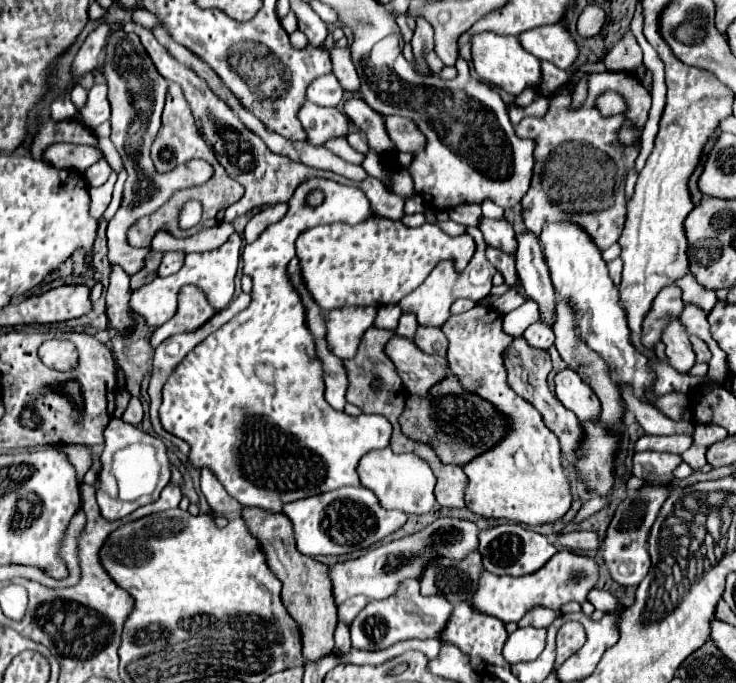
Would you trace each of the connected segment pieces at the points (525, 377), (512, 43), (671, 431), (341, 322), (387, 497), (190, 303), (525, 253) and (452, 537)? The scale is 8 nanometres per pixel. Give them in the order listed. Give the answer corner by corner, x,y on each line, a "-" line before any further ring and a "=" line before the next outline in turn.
519,337
509,347
509,353
505,353
505,365
509,365
509,385
515,389
517,395
521,395
525,401
529,401
541,413
545,425
559,437
561,453
565,455
567,461
573,463
577,459
577,449
581,447
581,441
583,441
583,429
581,429
579,419
575,417
575,413
565,409
561,405
561,401
555,397
555,393
547,385
547,375
553,369
549,353
543,351
543,349
531,347
525,341
525,337
=
477,33
471,39
473,43
473,65
479,77
487,83
505,89
511,95
519,95
525,89
533,89
535,93
541,91
541,61
521,49
517,37
501,37
497,33
=
621,385
621,397
627,403
627,411
631,411
635,415
635,419
645,429
645,433
649,433
649,435
677,435
677,433
693,435
693,429
695,429
693,423
673,421
673,419
665,417
655,405
639,401
633,395
631,385
=
341,307
327,313
329,345
341,359
351,359
357,353
363,333
373,327
377,317
375,307
=
391,449
367,453
359,465
361,483
377,493
377,499
385,509
397,509
407,515
423,515
435,507
435,475
431,467
417,455
395,455
=
185,285
179,291
179,305
177,305
177,313
163,323
161,327
157,327
151,335
151,347
157,349
157,345
165,339
169,339
175,333
185,333
185,331
193,331
199,329
205,321
209,321
215,315
215,309
209,305
205,293
195,287
195,285
=
531,231
515,233
517,239
517,275
523,285
523,291
529,299
535,299
541,307
541,321
553,325
553,301
557,301
557,293
553,289
549,269
543,257
543,249
539,237
=
439,517
429,523
425,529
415,531
399,541
383,543
381,547
371,547
363,557
337,563
329,567
331,581
333,581
333,595
335,603
341,605
345,599
353,595
365,595
369,599
387,599
391,597
405,579
421,579
423,569
429,561
449,557
455,561
465,559
471,551
477,549
477,525
467,519
453,519
453,517

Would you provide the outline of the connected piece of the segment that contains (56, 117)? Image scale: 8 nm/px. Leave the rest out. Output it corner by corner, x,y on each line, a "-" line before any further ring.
69,93
57,97
53,103
51,103
51,119
53,121
65,121
69,117
73,117
77,113
77,109
73,107
71,99
69,99

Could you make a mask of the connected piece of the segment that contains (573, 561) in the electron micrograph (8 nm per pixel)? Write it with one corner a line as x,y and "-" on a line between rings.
557,551
545,569
539,569
537,573
525,575
525,577
497,577
493,573
483,573
481,575
481,587
473,595
473,605
481,609
483,613
489,613
503,623
519,621
527,609
533,605
549,607
557,611
561,605
569,601
587,601
587,593
595,587
599,581
599,561
589,557
589,555
577,555
573,551

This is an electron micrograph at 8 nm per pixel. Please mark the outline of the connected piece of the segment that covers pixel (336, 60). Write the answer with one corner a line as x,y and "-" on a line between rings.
337,47
337,49
331,49
331,59
333,59
333,73
337,79
341,79
343,83
343,89
347,91
359,91
359,77
357,77
357,71
355,71
355,65
351,61
351,51
349,47

